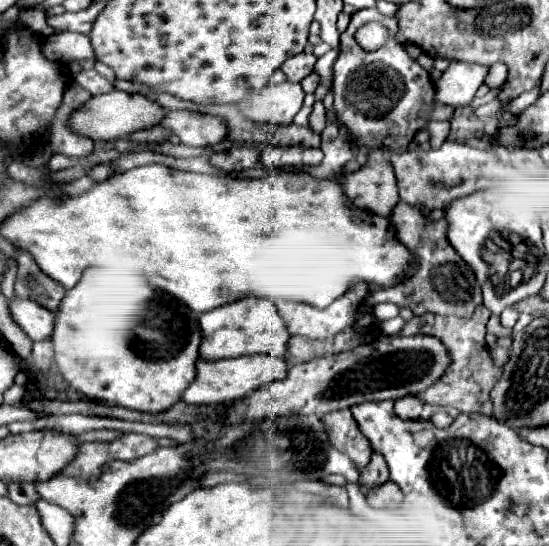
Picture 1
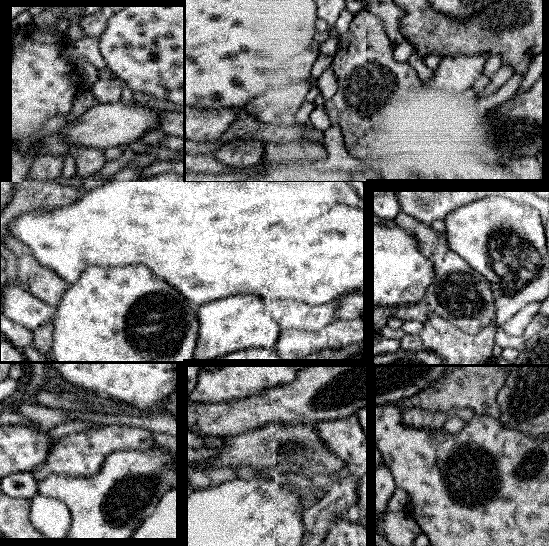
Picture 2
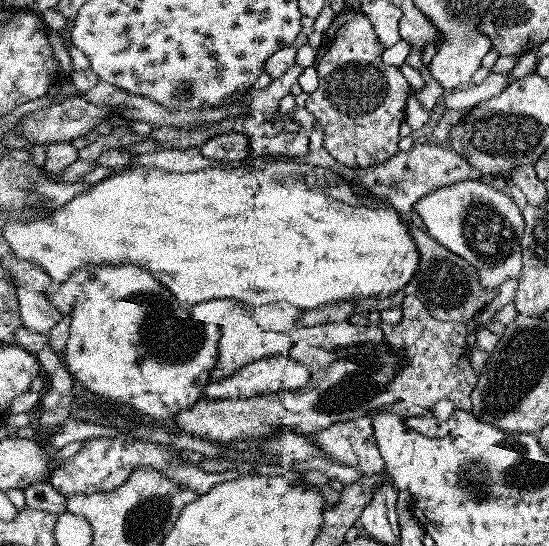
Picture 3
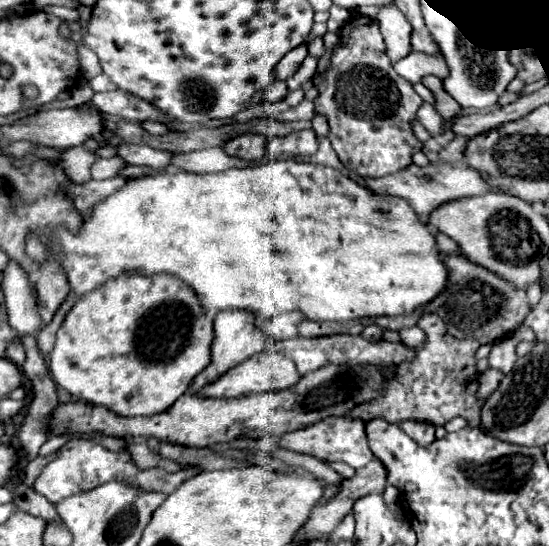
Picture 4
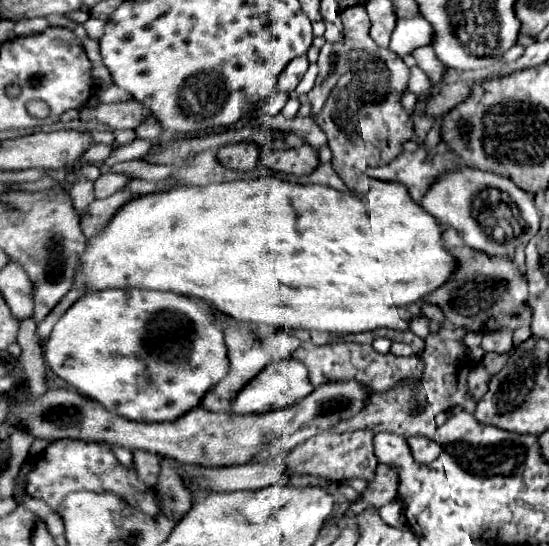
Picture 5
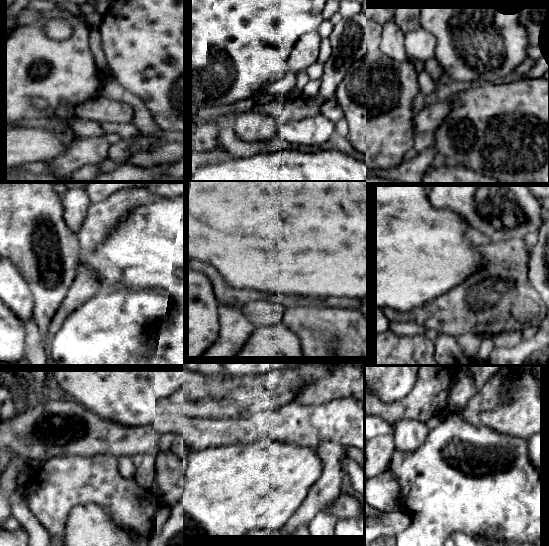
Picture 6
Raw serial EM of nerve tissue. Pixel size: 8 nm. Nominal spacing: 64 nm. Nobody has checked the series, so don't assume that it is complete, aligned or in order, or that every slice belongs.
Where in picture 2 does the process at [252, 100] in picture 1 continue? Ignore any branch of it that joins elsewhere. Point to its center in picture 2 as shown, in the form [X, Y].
[279, 106]

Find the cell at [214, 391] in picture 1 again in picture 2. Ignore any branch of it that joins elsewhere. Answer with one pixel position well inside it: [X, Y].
[233, 383]

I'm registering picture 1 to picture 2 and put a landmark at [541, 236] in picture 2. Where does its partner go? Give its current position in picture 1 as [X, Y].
[534, 226]

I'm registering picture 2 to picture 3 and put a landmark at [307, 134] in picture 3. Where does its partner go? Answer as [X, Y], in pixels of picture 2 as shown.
[324, 137]

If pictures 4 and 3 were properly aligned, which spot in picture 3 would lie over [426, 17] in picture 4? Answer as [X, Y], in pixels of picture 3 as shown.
[412, 0]

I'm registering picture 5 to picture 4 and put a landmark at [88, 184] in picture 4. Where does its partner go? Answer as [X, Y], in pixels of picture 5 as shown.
[89, 202]

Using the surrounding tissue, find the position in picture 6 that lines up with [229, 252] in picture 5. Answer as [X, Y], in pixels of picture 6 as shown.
[237, 218]

